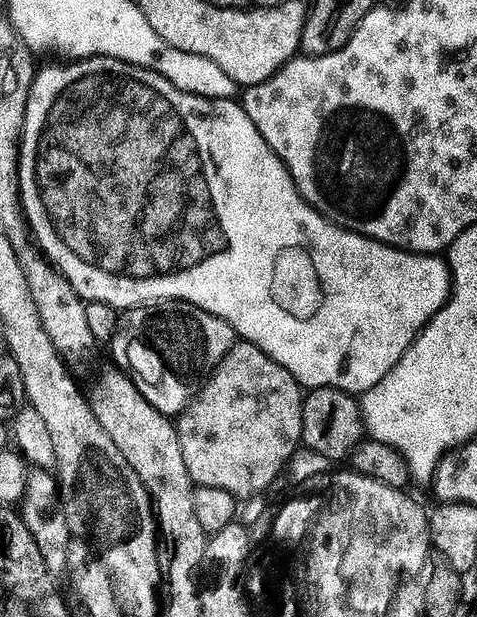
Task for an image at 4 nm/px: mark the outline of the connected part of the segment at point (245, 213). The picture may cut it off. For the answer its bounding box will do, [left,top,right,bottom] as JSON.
[20,57,452,397]

